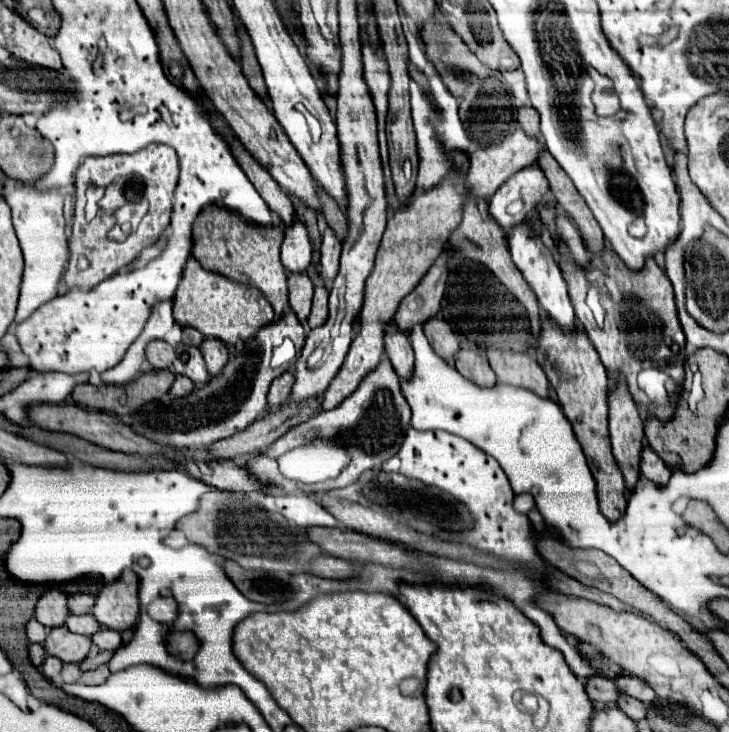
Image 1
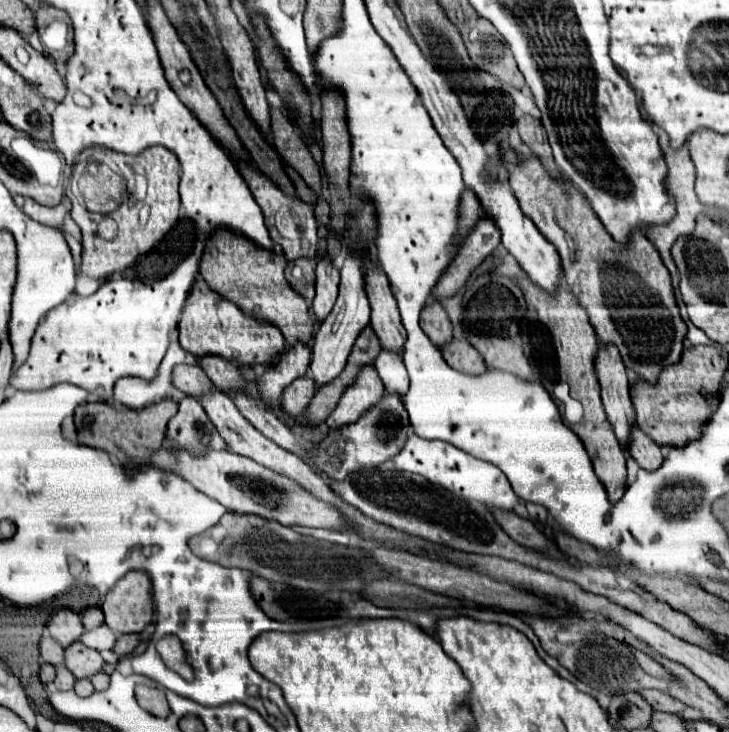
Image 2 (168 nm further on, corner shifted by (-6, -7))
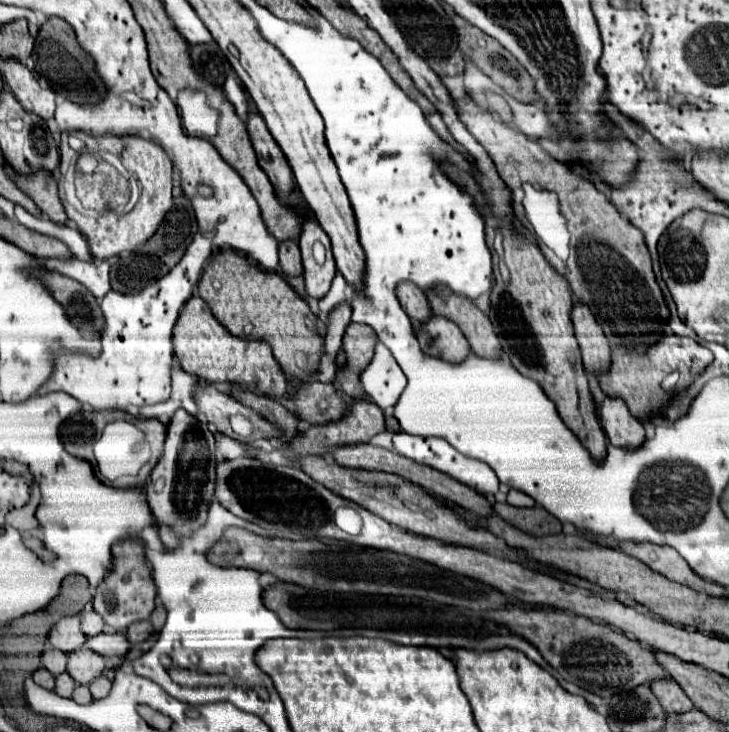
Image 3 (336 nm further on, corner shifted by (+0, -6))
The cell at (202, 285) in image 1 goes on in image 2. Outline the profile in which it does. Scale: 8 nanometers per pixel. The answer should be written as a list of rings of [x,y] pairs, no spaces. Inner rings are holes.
[[[200,276],[196,278],[186,298],[178,330],[180,330],[180,346],[186,352],[192,352],[194,356],[216,354],[226,360],[236,360],[244,364],[274,362],[286,346],[282,332],[274,324],[252,318],[250,314],[240,310],[236,304],[232,304],[230,300],[214,292]]]

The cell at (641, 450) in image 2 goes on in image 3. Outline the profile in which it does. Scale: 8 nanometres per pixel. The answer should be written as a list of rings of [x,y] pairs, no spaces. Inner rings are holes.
[[[606,397],[602,405],[596,407],[602,429],[608,441],[616,447],[640,447],[644,443],[642,423],[628,411],[622,399]]]

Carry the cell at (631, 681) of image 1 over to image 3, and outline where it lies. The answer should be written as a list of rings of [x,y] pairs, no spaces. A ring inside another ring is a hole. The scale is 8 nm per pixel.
[[[672,679],[652,681],[650,689],[658,697],[658,701],[662,701],[662,707],[666,707],[668,715],[686,713],[686,711],[690,711],[694,707],[692,701],[688,699],[688,695],[682,691],[682,687]]]

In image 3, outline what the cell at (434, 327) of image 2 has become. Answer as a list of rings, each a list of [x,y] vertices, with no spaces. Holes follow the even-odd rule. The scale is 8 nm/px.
[[[402,281],[396,287],[396,297],[412,321],[416,321],[418,325],[426,323],[426,319],[430,317],[430,305],[422,289],[418,289],[410,281]]]

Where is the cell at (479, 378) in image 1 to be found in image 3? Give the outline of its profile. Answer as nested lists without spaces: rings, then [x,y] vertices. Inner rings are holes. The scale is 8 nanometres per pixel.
[[[432,315],[422,325],[422,331],[426,333],[426,335],[422,335],[422,351],[426,355],[434,355],[434,357],[442,357],[450,363],[458,363],[470,351],[470,345],[466,341],[466,337],[462,335],[462,331],[458,329],[458,325],[454,325],[446,317]]]

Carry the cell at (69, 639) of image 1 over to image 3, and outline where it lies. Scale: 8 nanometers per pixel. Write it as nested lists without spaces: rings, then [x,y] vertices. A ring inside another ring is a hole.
[[[82,651],[68,653],[68,673],[80,685],[90,685],[96,677],[104,673],[104,669],[106,669],[104,657],[98,653],[82,653]]]

